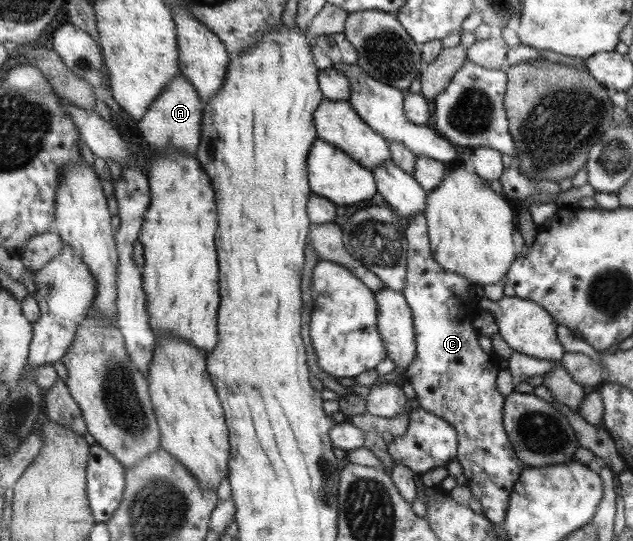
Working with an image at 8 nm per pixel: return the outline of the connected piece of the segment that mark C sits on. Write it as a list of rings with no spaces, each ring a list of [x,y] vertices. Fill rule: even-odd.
[[[417,213],[407,219],[407,227],[403,231],[406,240],[406,275],[403,296],[410,307],[414,318],[415,359],[404,370],[403,380],[413,387],[415,399],[420,409],[442,417],[458,432],[458,455],[456,461],[461,465],[466,486],[481,506],[481,513],[493,524],[503,523],[507,507],[510,506],[510,494],[525,464],[513,452],[506,430],[503,428],[502,416],[505,407],[505,396],[495,390],[497,376],[497,360],[487,356],[477,344],[476,330],[470,326],[471,320],[479,308],[473,297],[469,295],[471,281],[455,273],[444,272],[434,260],[430,248],[429,233],[426,231],[426,216]]]

